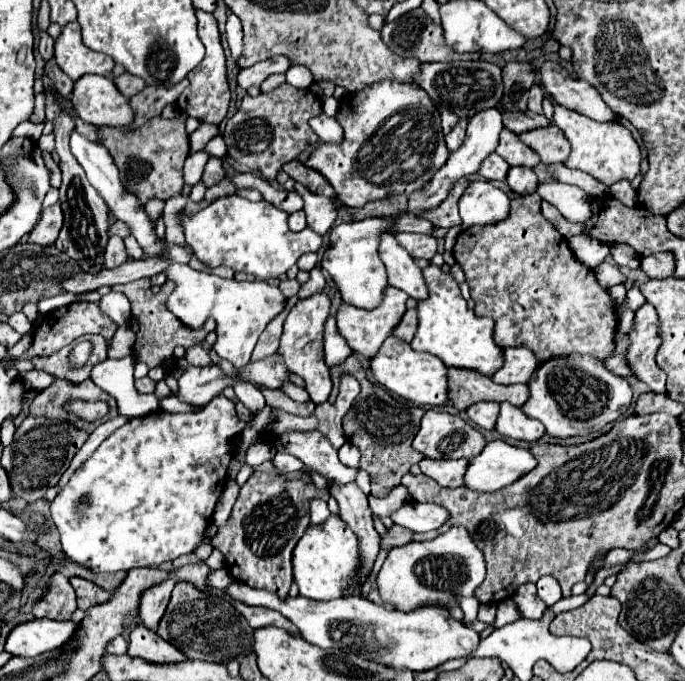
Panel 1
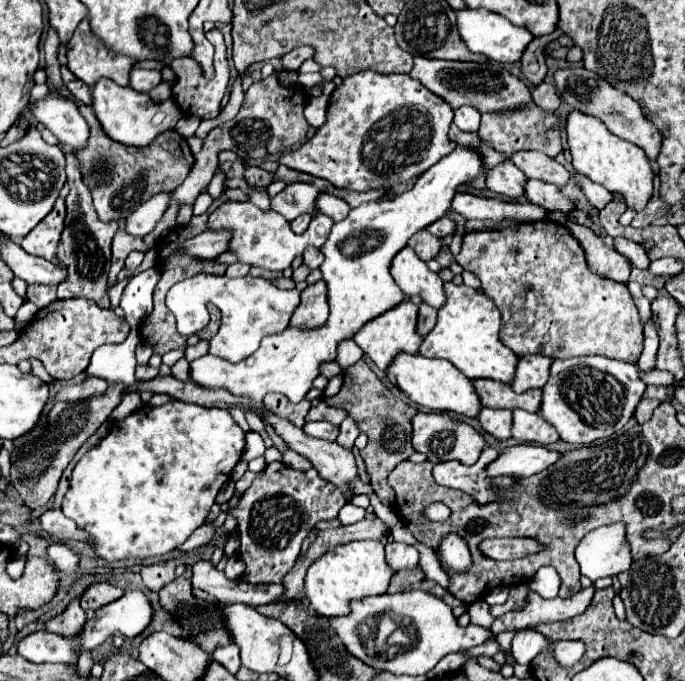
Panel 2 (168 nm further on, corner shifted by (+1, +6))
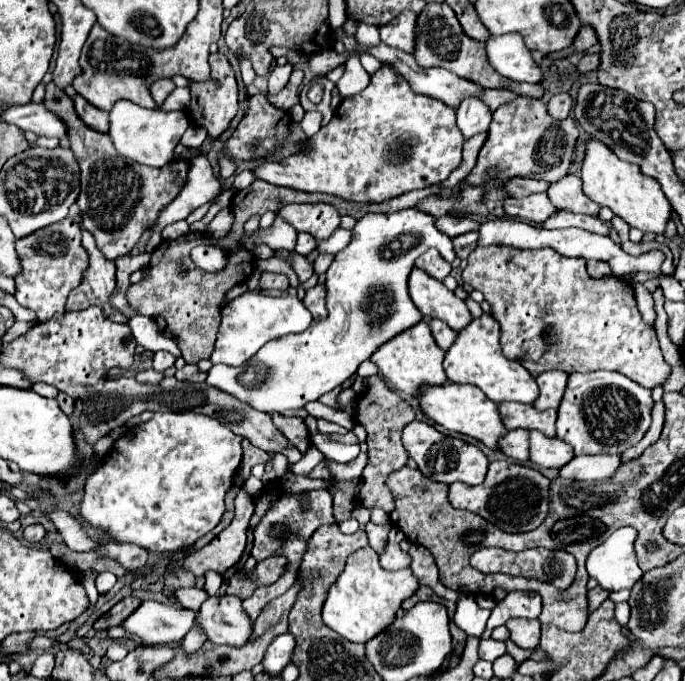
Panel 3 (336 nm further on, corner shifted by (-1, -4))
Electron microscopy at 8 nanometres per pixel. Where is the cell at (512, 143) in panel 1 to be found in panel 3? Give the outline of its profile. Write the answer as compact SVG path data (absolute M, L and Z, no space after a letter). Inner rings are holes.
M565 175L563 181L551 183L547 195L557 209L565 209L571 213L581 213L581 215L591 215L591 217L599 215L599 205L591 203L591 199L587 199L583 195L581 179L577 175Z

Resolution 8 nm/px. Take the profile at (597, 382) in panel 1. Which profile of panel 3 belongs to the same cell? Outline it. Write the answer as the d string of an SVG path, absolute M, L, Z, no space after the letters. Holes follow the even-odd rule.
M615 371L569 375L567 395L563 397L563 403L559 407L559 417L557 417L557 437L561 441L569 443L575 449L575 455L587 455L587 453L621 455L625 449L637 445L643 439L643 435L647 433L647 429L651 425L651 409L653 409L651 391L645 387L639 387L635 381L627 379L625 375L619 375Z

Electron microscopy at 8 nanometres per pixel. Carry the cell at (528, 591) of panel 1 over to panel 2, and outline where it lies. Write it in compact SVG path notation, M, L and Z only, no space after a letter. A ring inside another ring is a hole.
M587 587L569 599L561 599L561 597L543 599L535 591L529 591L527 599L525 599L525 607L517 609L517 611L509 611L509 613L501 615L499 619L495 619L495 623L491 625L493 635L497 635L501 631L521 629L521 627L525 629L525 627L531 627L537 623L565 621L575 615L581 615L587 609L593 593L595 593L595 589Z

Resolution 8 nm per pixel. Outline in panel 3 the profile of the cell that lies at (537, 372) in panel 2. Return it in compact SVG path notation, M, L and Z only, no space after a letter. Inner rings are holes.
M547 371L537 377L539 383L539 399L533 403L537 411L547 411L547 409L557 409L561 405L563 393L567 389L567 373L563 371Z

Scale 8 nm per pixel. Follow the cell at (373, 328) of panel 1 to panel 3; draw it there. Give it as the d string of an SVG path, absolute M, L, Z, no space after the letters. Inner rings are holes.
M423 321L411 327L411 331L403 331L403 335L397 335L395 339L379 347L379 351L375 351L375 357L371 357L371 361L379 367L379 373L393 383L393 387L397 387L409 397L417 397L423 387L439 387L449 383L443 369L443 357L445 351L437 347L429 323Z

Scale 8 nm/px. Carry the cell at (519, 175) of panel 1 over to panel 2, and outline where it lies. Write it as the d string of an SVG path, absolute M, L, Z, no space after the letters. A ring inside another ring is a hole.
M527 179L525 197L531 203L537 203L547 211L557 209L557 211L567 211L569 213L573 209L573 203L565 195L561 195L561 191L555 185L551 185L547 181L541 181L541 179Z

